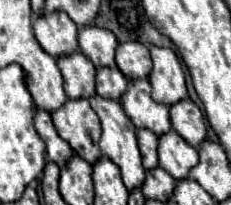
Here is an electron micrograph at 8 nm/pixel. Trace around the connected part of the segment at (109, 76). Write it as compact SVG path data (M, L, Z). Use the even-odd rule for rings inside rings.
M102 66L96 70L96 92L104 98L114 98L118 100L122 92L126 90L126 76L118 68Z

